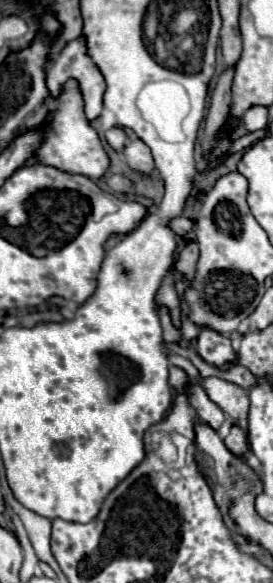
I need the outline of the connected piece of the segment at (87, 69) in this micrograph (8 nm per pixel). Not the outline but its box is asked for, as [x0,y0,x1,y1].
[47,36,105,120]

